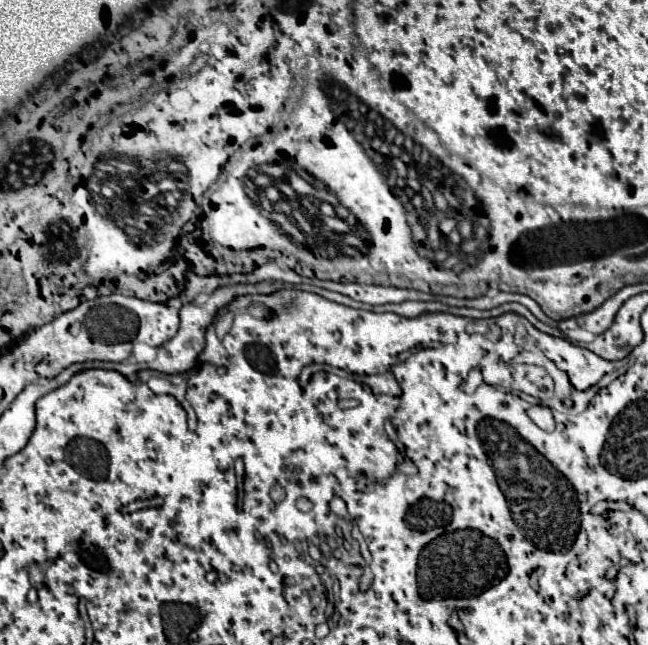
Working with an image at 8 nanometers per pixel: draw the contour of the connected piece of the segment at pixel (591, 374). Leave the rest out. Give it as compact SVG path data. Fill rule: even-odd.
M565 340L565 364L559 368L567 372L571 386L577 390L587 390L597 384L597 356L587 348Z

